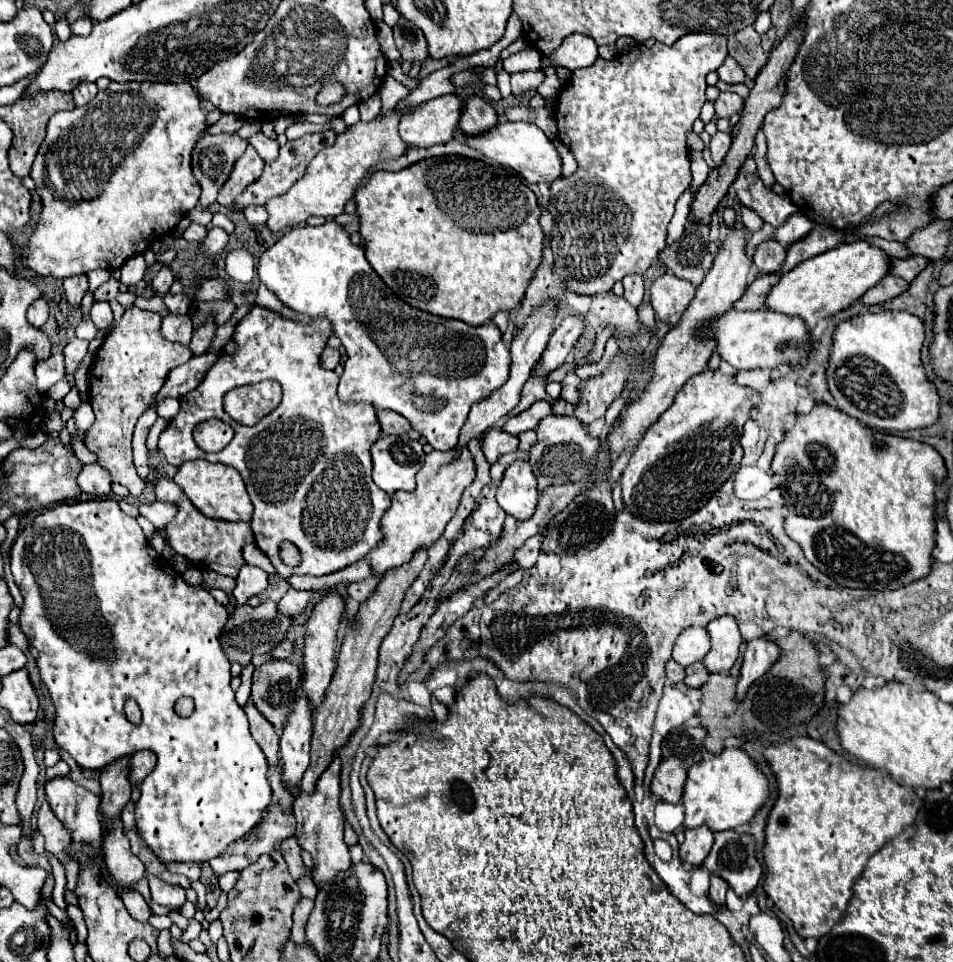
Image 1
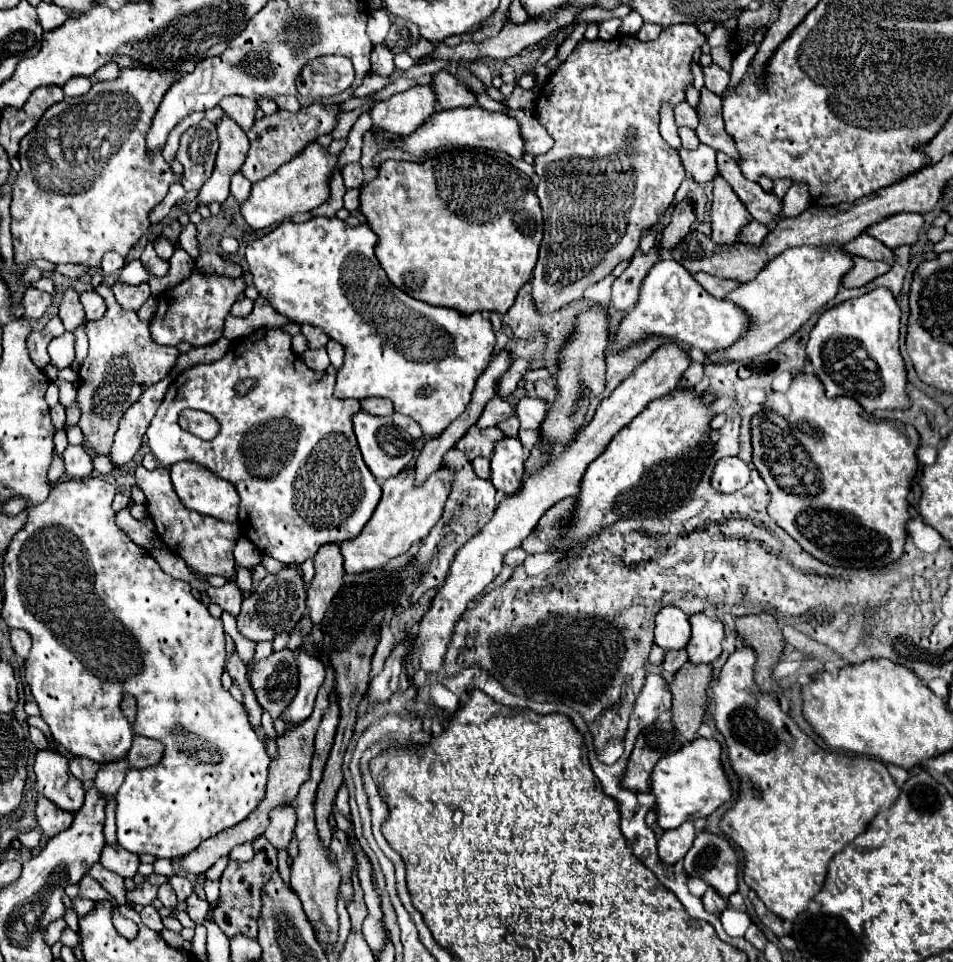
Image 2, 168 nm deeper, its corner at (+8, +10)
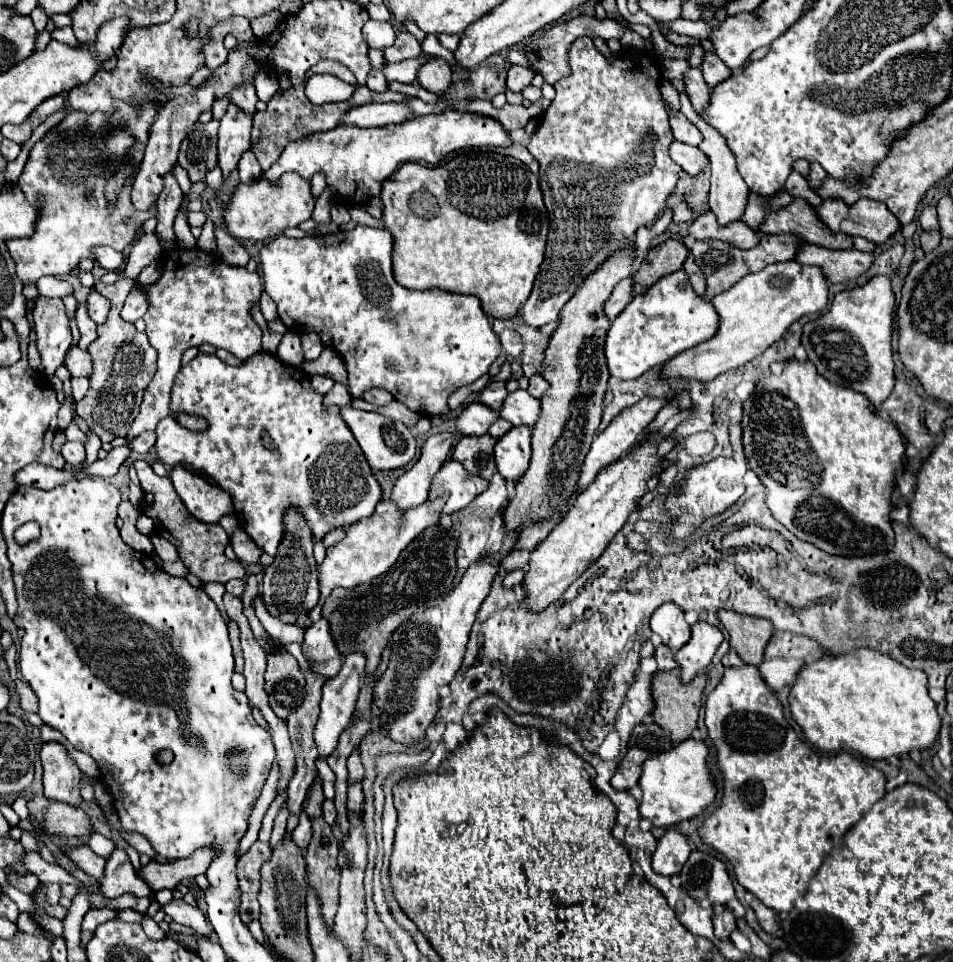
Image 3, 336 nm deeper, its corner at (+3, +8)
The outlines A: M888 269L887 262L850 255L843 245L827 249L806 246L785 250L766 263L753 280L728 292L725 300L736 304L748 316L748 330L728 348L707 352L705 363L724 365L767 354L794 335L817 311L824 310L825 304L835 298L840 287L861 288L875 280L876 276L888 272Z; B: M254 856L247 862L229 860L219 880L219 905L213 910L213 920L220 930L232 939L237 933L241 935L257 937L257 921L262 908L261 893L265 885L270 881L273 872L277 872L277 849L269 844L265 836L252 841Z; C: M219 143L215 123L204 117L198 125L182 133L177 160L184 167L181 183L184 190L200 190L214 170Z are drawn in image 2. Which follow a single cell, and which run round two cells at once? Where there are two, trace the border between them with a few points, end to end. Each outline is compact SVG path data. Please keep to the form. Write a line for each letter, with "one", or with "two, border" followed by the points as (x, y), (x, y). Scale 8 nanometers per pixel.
A: two, border (851, 255), (852, 265), (843, 274), (840, 282), (841, 286)
B: one
C: one

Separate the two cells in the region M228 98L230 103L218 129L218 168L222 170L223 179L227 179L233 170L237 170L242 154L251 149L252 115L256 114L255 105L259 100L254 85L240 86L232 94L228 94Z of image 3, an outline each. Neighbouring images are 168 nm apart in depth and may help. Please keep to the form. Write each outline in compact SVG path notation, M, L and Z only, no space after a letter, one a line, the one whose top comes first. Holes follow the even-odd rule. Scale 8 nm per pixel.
M254 85L240 86L236 90L233 90L232 94L228 94L230 103L238 107L238 110L242 110L242 113L247 115L255 115L257 100L259 97L256 94Z
M229 103L218 129L218 168L222 170L223 179L237 170L242 154L251 149L252 126L252 115L242 113Z

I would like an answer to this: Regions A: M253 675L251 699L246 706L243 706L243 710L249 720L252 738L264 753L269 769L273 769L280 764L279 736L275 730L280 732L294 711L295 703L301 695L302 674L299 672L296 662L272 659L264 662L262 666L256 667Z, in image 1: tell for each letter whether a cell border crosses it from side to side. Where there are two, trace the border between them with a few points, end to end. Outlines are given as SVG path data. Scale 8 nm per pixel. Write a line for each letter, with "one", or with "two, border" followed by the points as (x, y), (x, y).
A: two, border (251, 698), (253, 706), (275, 729)

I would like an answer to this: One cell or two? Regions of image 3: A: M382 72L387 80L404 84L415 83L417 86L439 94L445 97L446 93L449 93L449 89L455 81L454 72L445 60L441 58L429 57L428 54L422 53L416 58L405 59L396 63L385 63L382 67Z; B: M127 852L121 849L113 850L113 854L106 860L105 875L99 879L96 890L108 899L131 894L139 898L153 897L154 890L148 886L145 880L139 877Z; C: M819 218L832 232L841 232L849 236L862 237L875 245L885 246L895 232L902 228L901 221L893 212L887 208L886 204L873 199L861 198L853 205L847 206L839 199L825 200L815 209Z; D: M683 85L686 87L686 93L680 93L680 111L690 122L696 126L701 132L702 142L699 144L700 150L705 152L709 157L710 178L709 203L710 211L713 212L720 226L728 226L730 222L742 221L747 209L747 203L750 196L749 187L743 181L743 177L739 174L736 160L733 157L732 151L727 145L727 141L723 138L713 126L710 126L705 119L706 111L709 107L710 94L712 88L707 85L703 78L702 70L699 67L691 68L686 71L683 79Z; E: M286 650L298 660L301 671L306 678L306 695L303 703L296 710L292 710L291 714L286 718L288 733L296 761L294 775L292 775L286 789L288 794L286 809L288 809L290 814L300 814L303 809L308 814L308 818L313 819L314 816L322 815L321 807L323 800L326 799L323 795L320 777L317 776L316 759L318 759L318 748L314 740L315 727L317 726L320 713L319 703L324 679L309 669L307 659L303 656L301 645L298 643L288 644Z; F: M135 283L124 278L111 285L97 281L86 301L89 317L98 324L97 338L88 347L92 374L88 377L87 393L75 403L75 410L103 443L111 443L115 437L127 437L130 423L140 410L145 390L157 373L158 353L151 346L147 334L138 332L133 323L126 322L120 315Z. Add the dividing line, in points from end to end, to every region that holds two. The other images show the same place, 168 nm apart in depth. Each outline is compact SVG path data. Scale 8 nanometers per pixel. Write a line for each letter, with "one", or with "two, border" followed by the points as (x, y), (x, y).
A: two, border (430, 57), (418, 70), (416, 82)
B: one
C: one
D: two, border (686, 93), (692, 107), (704, 117)
E: two, border (317, 776), (308, 787), (302, 808)
F: two, border (93, 289), (100, 293), (110, 304), (105, 321), (98, 325)

